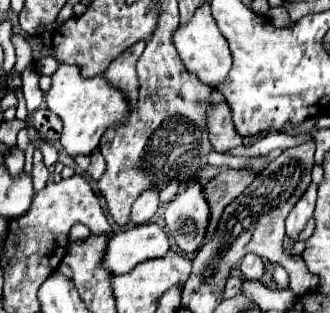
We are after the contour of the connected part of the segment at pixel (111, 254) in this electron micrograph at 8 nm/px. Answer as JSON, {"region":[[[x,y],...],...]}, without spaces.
{"region":[[[158,224],[134,226],[108,240],[106,268],[114,274],[126,274],[144,260],[162,258],[168,250],[168,236]]]}

